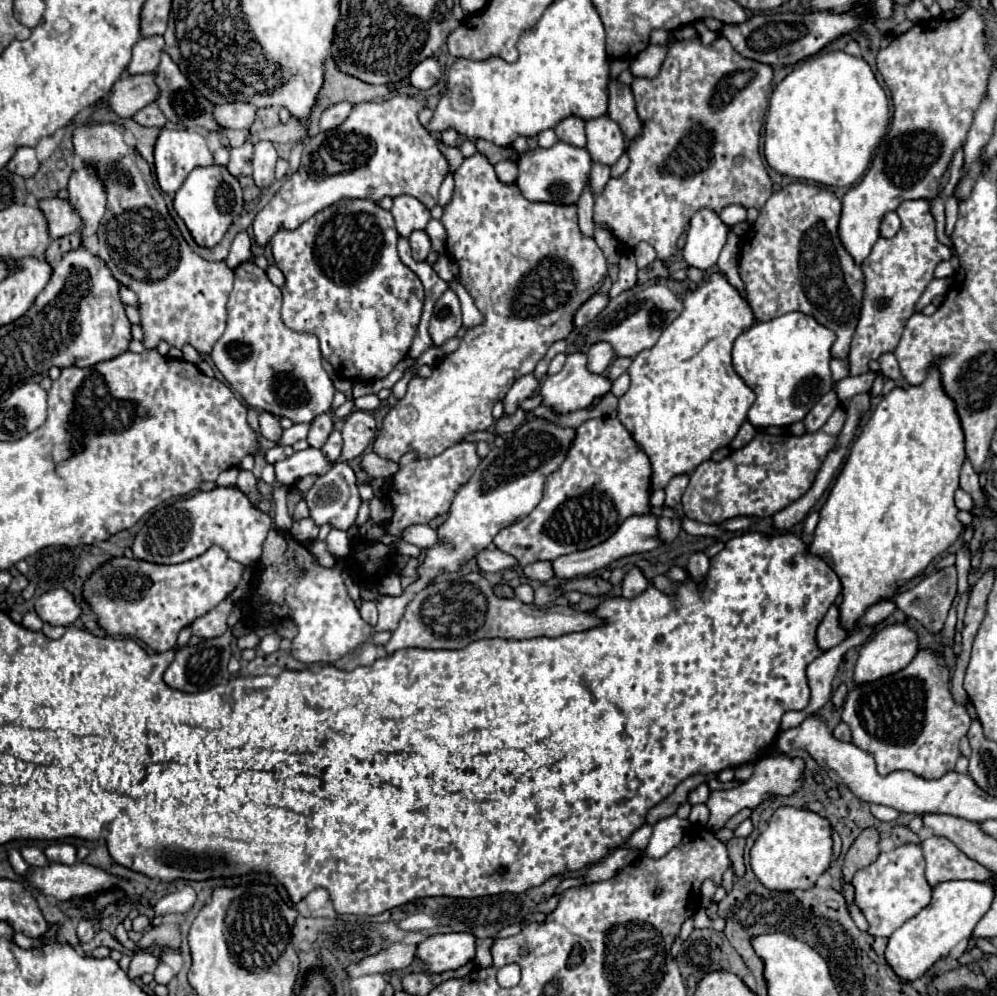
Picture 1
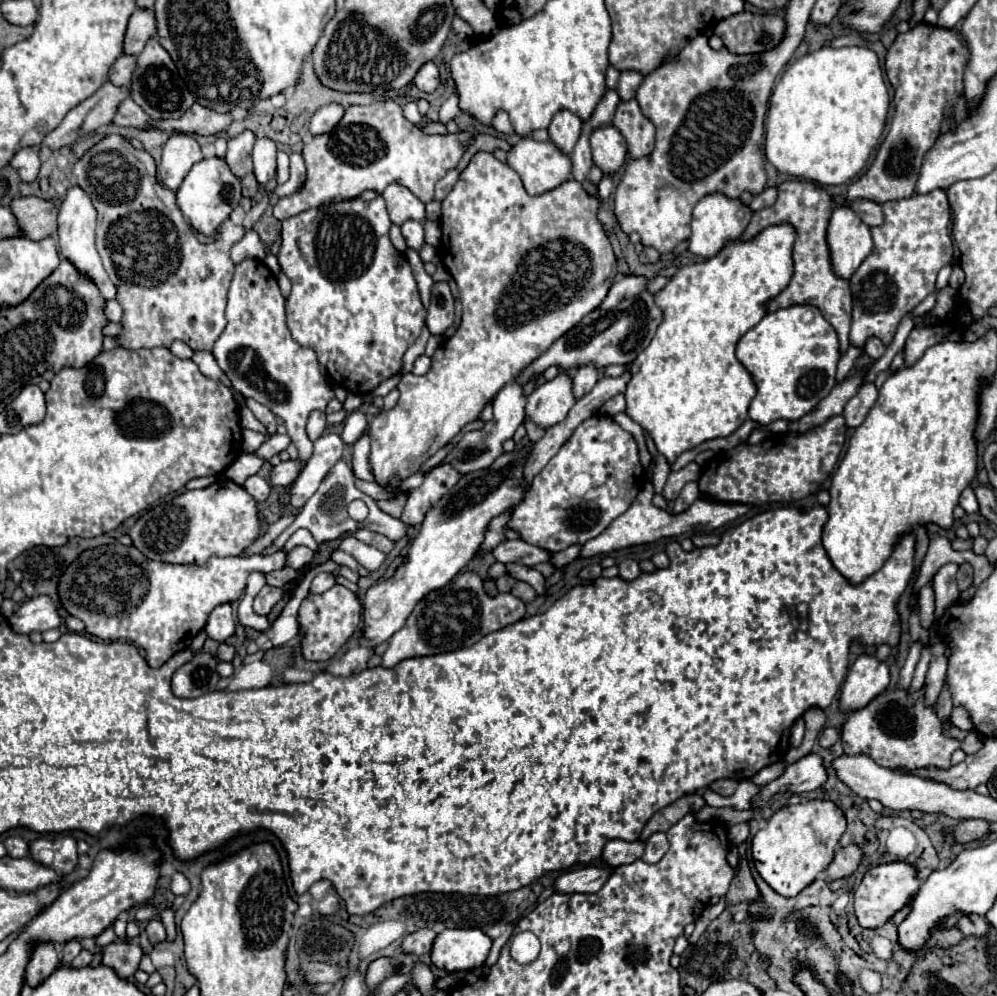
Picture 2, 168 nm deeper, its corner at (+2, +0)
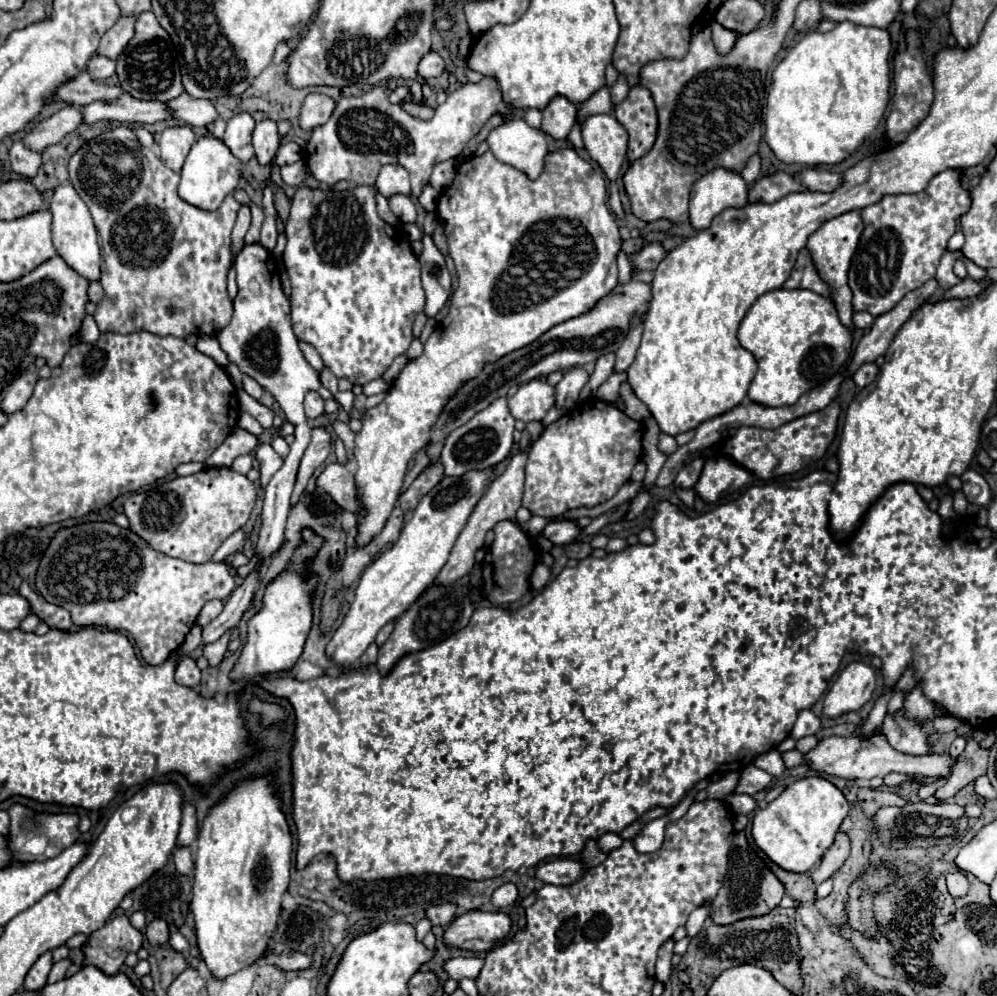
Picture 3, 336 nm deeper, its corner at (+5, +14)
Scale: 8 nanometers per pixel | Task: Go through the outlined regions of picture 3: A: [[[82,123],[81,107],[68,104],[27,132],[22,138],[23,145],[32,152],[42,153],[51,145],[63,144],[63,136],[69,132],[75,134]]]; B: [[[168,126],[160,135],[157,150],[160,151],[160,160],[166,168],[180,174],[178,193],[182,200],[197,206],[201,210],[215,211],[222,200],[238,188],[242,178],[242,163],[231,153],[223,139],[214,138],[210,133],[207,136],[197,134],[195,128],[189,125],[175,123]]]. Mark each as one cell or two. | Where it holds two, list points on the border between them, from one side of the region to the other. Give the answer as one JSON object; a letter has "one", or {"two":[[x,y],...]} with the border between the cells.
{"A":"one","B":{"two":[[197,134],[196,140],[190,146],[182,163],[180,173]]}}

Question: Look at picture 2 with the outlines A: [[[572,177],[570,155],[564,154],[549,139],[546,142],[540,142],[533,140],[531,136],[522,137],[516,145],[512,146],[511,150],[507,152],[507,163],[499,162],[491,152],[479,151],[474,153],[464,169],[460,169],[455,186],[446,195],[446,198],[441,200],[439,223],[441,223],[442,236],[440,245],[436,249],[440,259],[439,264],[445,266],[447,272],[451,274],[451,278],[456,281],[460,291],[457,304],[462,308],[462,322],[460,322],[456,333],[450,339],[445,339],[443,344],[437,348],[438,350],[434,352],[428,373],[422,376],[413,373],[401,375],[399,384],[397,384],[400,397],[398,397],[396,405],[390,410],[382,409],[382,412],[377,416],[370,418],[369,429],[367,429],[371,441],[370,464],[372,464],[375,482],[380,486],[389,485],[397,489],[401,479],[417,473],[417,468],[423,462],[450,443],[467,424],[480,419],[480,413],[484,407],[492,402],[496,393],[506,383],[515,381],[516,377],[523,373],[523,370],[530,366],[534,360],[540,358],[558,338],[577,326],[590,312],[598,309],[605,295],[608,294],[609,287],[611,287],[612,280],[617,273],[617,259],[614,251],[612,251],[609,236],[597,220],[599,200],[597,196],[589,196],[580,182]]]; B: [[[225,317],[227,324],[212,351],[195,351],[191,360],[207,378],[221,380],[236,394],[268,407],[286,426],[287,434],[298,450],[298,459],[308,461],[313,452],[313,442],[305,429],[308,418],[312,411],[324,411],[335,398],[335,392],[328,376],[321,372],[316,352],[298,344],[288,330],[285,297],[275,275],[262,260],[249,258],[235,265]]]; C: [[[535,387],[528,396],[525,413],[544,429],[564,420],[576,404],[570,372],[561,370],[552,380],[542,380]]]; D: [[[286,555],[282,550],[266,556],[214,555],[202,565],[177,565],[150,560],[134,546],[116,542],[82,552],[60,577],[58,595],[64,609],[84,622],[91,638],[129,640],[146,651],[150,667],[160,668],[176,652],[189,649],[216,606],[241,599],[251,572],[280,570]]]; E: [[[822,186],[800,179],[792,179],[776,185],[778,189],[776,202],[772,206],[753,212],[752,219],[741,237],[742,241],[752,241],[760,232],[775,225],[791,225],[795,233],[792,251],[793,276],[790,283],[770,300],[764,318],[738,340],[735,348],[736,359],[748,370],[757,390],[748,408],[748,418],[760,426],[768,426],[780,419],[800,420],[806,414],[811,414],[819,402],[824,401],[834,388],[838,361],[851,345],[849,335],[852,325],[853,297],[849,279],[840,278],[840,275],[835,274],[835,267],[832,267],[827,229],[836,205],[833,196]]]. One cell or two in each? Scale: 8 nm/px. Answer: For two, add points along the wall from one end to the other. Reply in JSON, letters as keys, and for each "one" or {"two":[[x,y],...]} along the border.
{"A":{"two":[[507,162],[522,181],[523,188],[529,195],[537,195],[548,191],[571,178]]},"B":{"two":[[211,351],[211,355],[229,380],[231,386]]},"C":"one","D":"one","E":{"two":[[767,313],[790,305],[813,305],[833,328],[841,354]]}}

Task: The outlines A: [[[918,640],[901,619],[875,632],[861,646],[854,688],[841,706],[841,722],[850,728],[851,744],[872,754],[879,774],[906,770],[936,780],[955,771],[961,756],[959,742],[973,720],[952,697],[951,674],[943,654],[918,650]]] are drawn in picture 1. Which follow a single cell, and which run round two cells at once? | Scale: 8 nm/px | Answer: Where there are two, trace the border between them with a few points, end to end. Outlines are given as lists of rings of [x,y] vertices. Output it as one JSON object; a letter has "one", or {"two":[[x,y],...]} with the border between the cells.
{"A":{"two":[[919,650],[904,667],[894,673],[873,681],[863,682],[854,687]]}}

